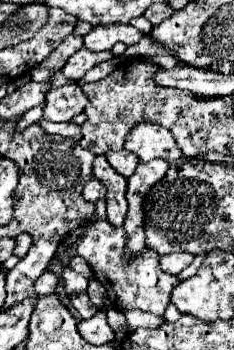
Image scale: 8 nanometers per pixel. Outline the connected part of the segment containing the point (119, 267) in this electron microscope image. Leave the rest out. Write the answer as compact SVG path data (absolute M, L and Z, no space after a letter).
M95 221L93 225L89 225L77 237L75 243L77 255L81 255L93 269L97 269L95 279L107 289L107 297L117 309L123 311L141 309L163 317L165 307L169 305L171 299L171 291L179 283L179 279L175 275L167 275L161 271L159 257L151 249L145 249L141 257L137 257L135 261L125 261L121 259L123 247L125 247L125 231L109 225L107 221Z

